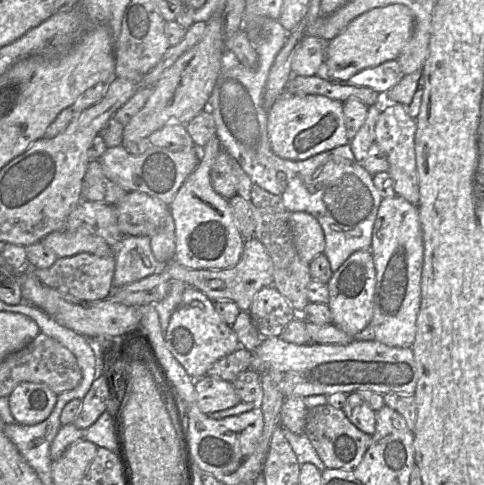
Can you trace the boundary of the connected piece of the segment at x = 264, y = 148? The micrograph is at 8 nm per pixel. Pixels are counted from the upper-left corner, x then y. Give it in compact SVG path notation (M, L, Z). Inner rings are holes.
M248 17L244 31L258 54L258 64L253 69L240 63L230 68L222 69L221 67L208 101L210 113L216 123L216 136L220 141L221 149L229 153L240 164L255 184L279 196L289 212L307 212L318 220L325 236L323 254L327 257L331 270L335 272L355 251L371 249L373 227L383 197L373 183L373 175L356 160L349 143L306 160L288 160L274 154L268 138L268 111L263 106L263 91L270 68L276 55L284 46L289 32L278 19L269 17Z

